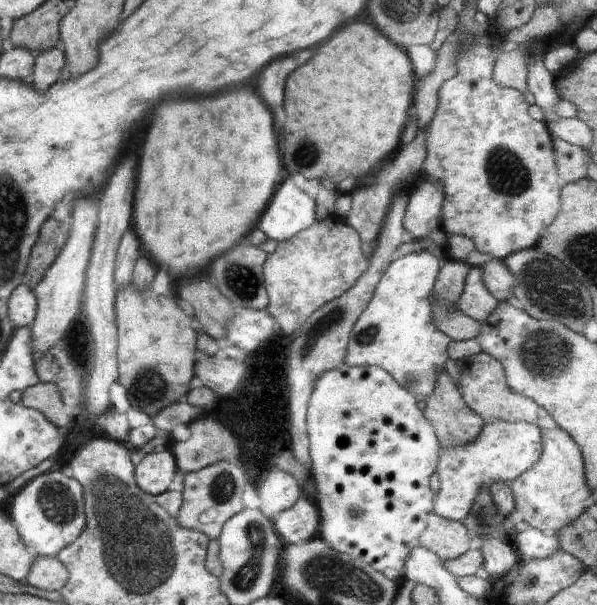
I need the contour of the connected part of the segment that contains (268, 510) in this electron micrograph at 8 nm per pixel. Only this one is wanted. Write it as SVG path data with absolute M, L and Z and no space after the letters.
M269 470L267 476L261 480L261 484L255 487L255 493L259 496L259 510L267 518L275 518L284 510L289 510L302 495L299 483L283 470Z

